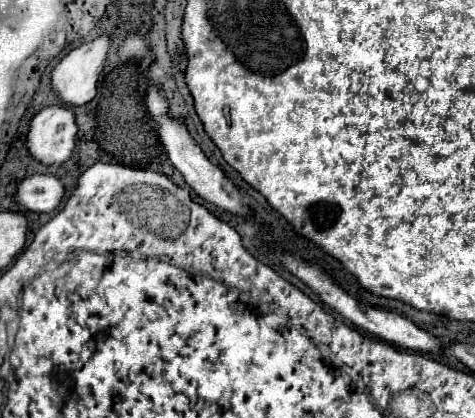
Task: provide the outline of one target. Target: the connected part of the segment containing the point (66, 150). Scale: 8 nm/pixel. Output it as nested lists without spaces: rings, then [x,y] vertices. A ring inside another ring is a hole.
[[[50,105],[44,107],[30,123],[28,149],[44,165],[68,161],[76,149],[76,117],[72,109]]]

